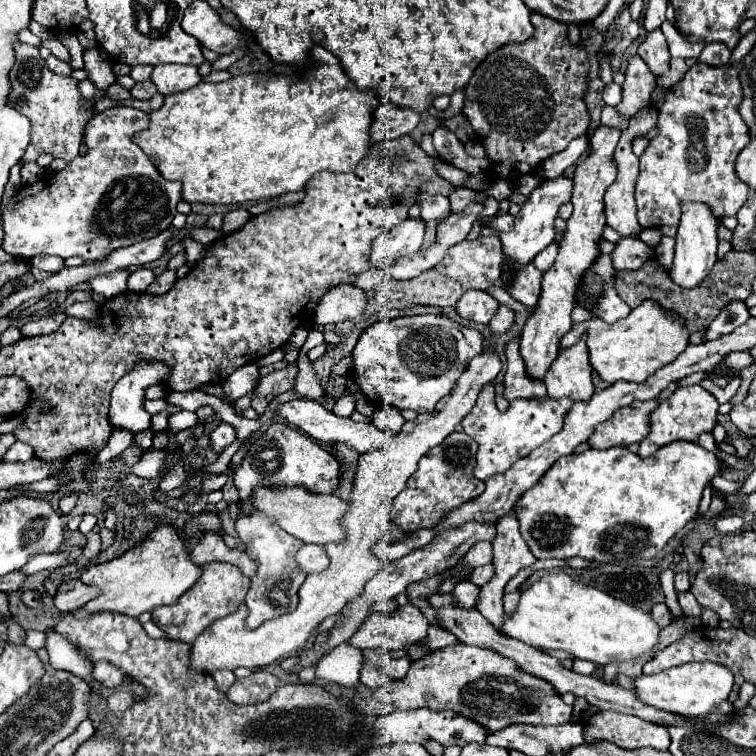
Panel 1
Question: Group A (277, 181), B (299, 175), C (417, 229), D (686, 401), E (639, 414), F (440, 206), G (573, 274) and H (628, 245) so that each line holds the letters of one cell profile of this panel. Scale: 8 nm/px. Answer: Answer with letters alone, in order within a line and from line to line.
A B
C
D
E
F
G
H

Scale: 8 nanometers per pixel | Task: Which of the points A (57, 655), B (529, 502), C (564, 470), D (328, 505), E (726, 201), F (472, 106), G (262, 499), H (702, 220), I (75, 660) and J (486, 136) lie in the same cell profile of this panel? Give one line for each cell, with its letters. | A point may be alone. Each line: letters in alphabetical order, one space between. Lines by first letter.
A I
B C
D G
E
F J
H

